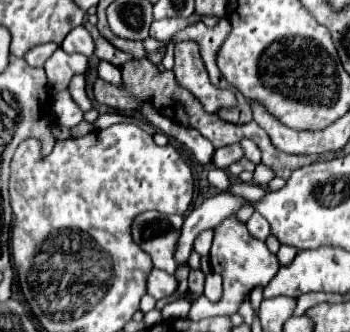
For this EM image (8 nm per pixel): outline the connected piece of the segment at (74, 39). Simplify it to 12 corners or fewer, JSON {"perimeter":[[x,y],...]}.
{"perimeter":[[81,25],[69,31],[61,49],[65,53],[95,53],[89,31]]}

